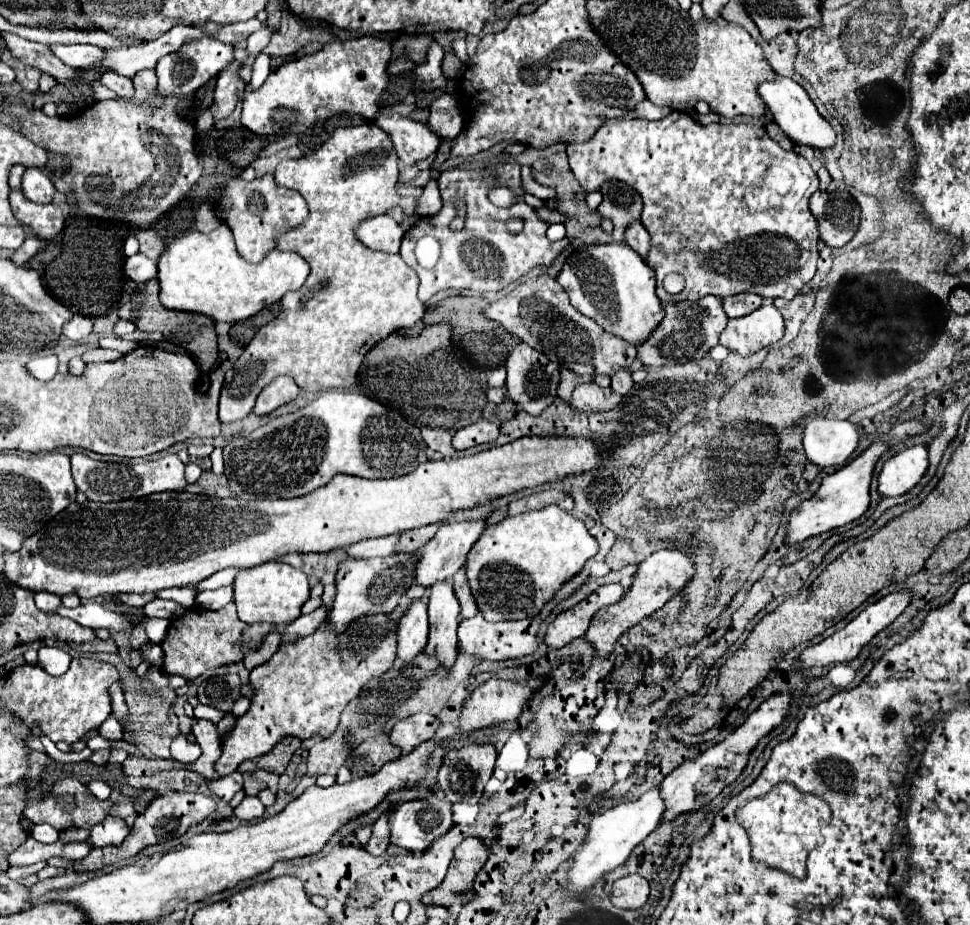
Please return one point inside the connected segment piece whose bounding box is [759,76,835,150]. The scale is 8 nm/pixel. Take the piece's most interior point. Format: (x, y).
(792, 109)

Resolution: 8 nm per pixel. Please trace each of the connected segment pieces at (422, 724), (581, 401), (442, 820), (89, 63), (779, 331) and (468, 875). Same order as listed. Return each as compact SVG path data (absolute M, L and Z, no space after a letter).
M419 712L409 718L399 720L391 730L391 744L399 746L401 750L413 750L421 742L431 740L439 728L439 720L431 714Z
M587 382L573 390L569 406L577 412L599 412L613 410L619 402L621 396L615 394L611 388L601 388L595 382Z
M437 786L427 798L411 800L389 812L389 824L391 824L391 842L405 848L405 850L427 850L431 842L451 828L451 802L445 800L443 790Z
M73 44L73 46L51 46L53 54L61 58L65 64L73 68L91 68L101 72L103 70L103 60L105 60L105 50L97 46L85 46L85 44Z
M763 304L755 312L729 320L721 334L721 344L741 356L775 344L783 336L783 316L773 304Z
M467 838L455 850L455 858L447 870L445 880L431 892L427 892L421 900L423 904L437 904L437 906L459 906L467 904L467 900L475 898L475 876L483 868L489 858L487 846L479 838Z

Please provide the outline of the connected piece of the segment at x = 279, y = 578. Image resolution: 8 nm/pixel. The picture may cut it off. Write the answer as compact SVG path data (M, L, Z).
M267 562L251 570L241 570L235 578L233 588L239 618L247 624L255 622L269 622L273 626L289 624L297 616L301 616L301 606L309 600L309 582L305 572L283 562Z

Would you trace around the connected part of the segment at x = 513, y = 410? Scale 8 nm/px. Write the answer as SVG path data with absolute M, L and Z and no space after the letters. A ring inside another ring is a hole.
M509 398L501 404L487 404L485 410L483 410L483 418L485 420L493 420L493 422L505 422L505 420L511 420L513 416L517 414L517 406L515 402L511 402Z

